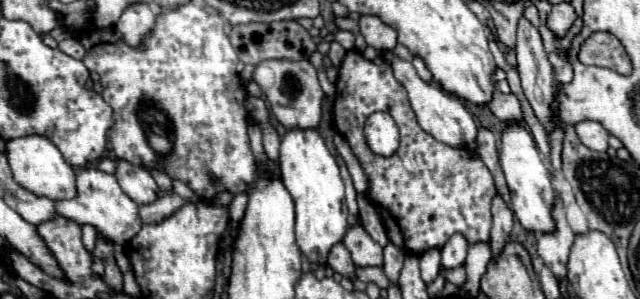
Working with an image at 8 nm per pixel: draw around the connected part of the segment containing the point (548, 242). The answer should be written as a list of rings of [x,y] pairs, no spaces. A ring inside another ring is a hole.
[[[556,200],[554,206],[554,218],[556,218],[556,232],[552,234],[538,234],[538,256],[544,260],[544,264],[554,272],[558,280],[566,280],[568,268],[568,254],[574,244],[574,232],[566,222],[564,206],[560,200]]]

